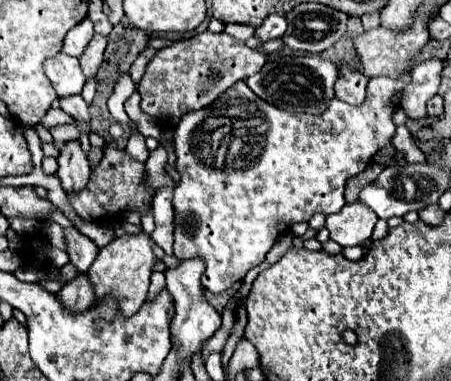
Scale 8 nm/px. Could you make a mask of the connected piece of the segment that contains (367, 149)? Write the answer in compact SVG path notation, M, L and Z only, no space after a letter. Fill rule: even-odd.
M406 73L402 79L388 79L388 77L374 77L370 79L368 83L368 95L366 95L366 101L360 105L360 107L352 107L340 99L332 99L328 103L328 109L324 111L324 115L306 115L306 113L288 113L284 109L278 109L270 103L266 103L264 99L260 99L258 95L252 95L252 89L240 81L236 83L232 89L228 89L224 95L220 95L220 99L216 99L214 103L210 103L208 107L200 109L200 111L192 111L188 115L182 117L180 125L176 127L174 131L174 147L176 147L176 169L180 171L182 179L180 183L176 185L174 189L174 209L176 209L176 231L174 231L174 255L178 259L190 259L190 257L196 257L200 255L204 261L206 261L206 271L202 275L202 283L204 283L204 289L212 291L212 293L222 293L226 291L232 283L236 281L242 281L244 275L260 265L266 257L266 253L270 251L270 247L276 243L276 239L286 233L294 223L298 221L310 221L310 217L314 213L324 213L324 215L330 215L330 213L336 213L344 207L344 185L350 177L362 173L366 169L366 165L372 161L374 153L382 147L386 147L396 131L396 125L392 123L392 113L396 107L392 107L392 95L396 91L402 91L406 85L410 83L410 73Z

